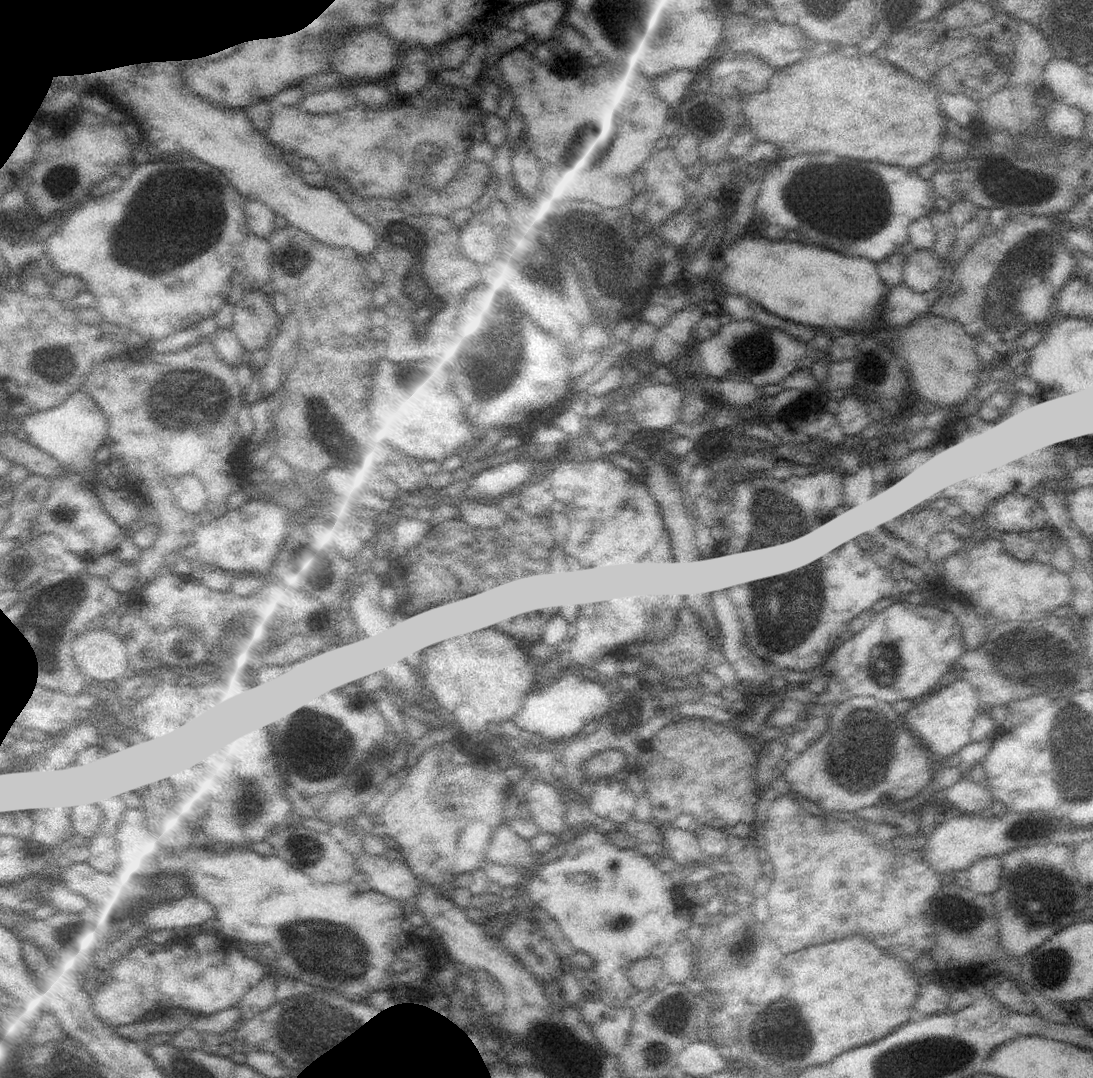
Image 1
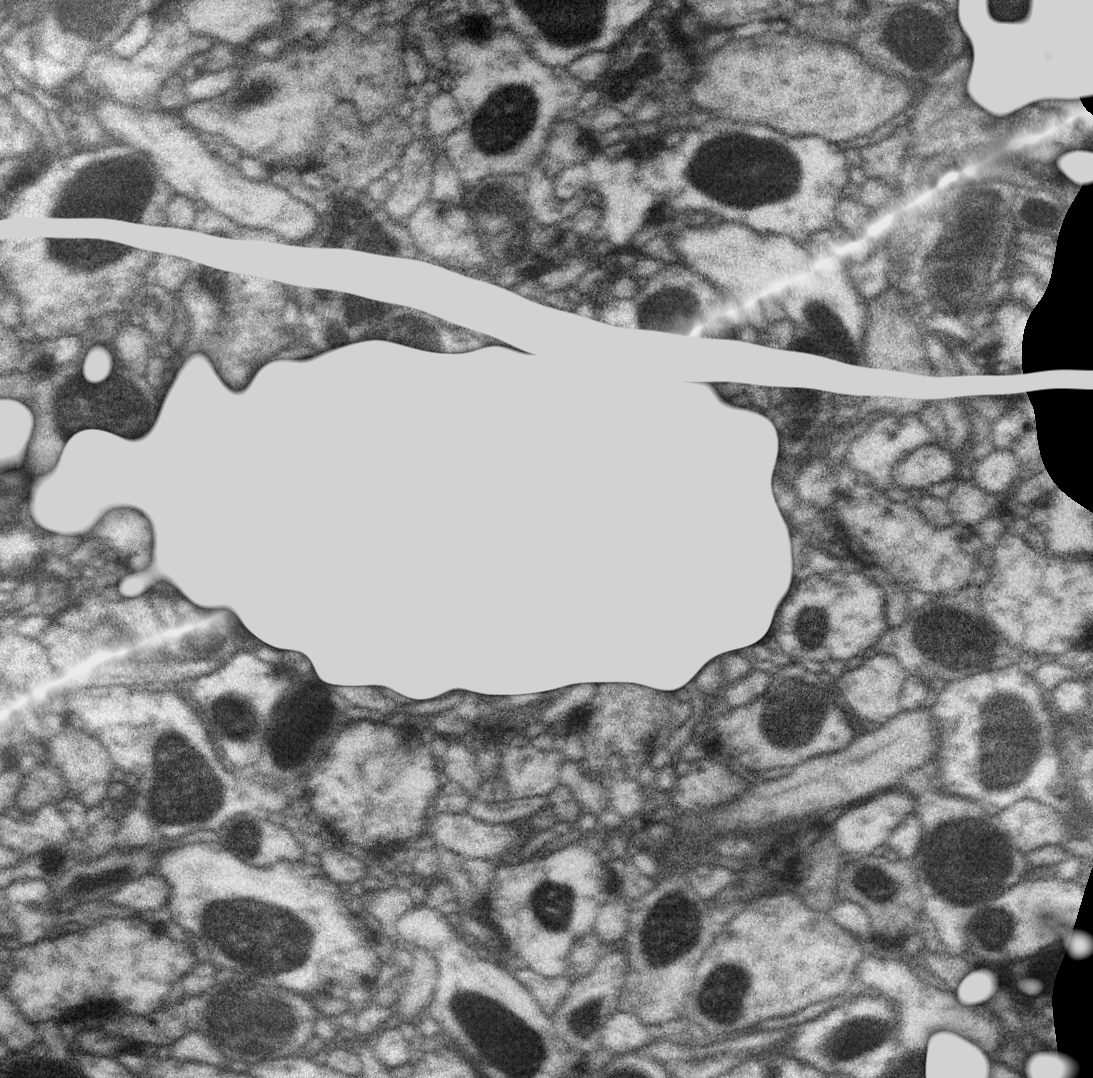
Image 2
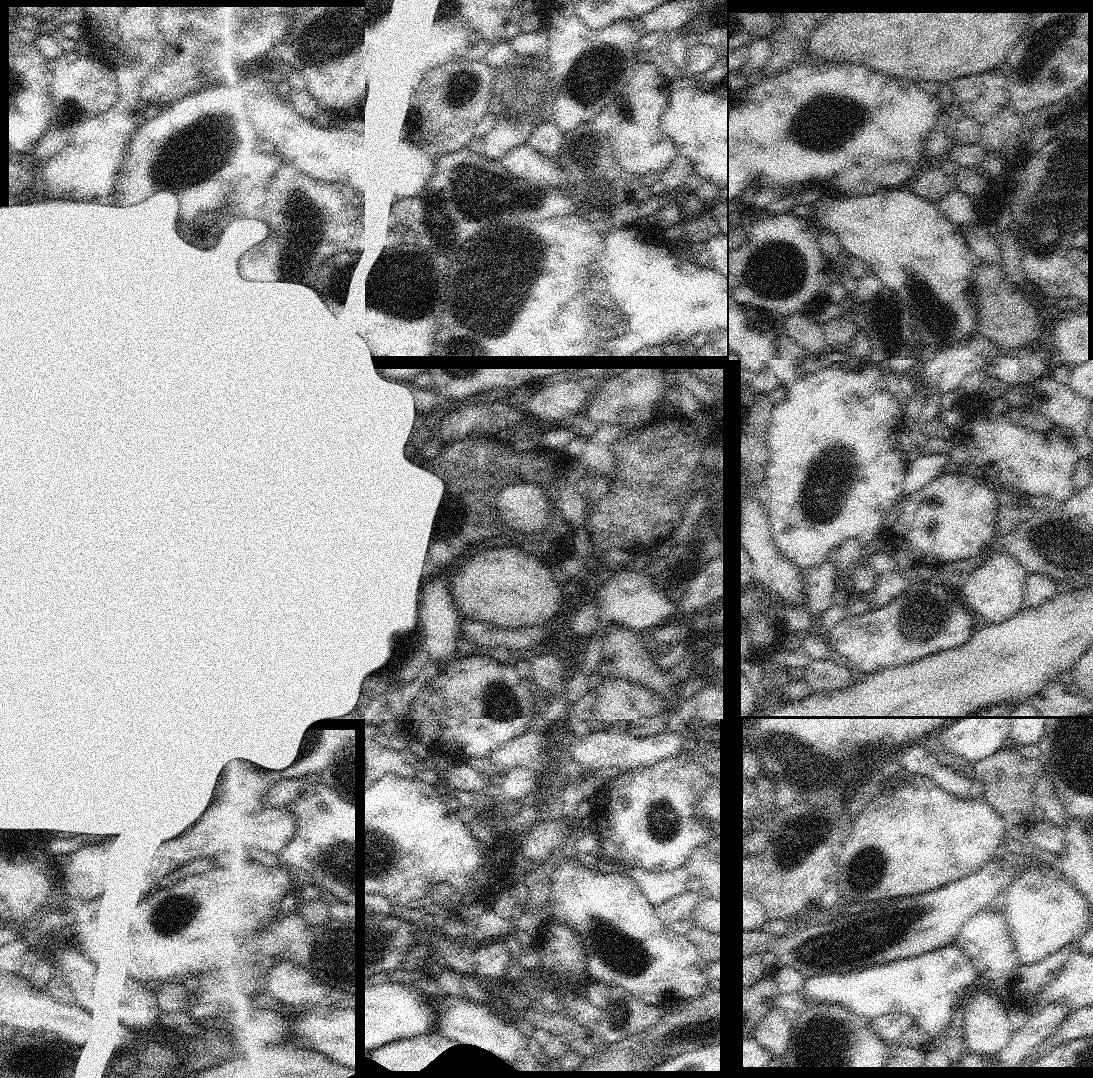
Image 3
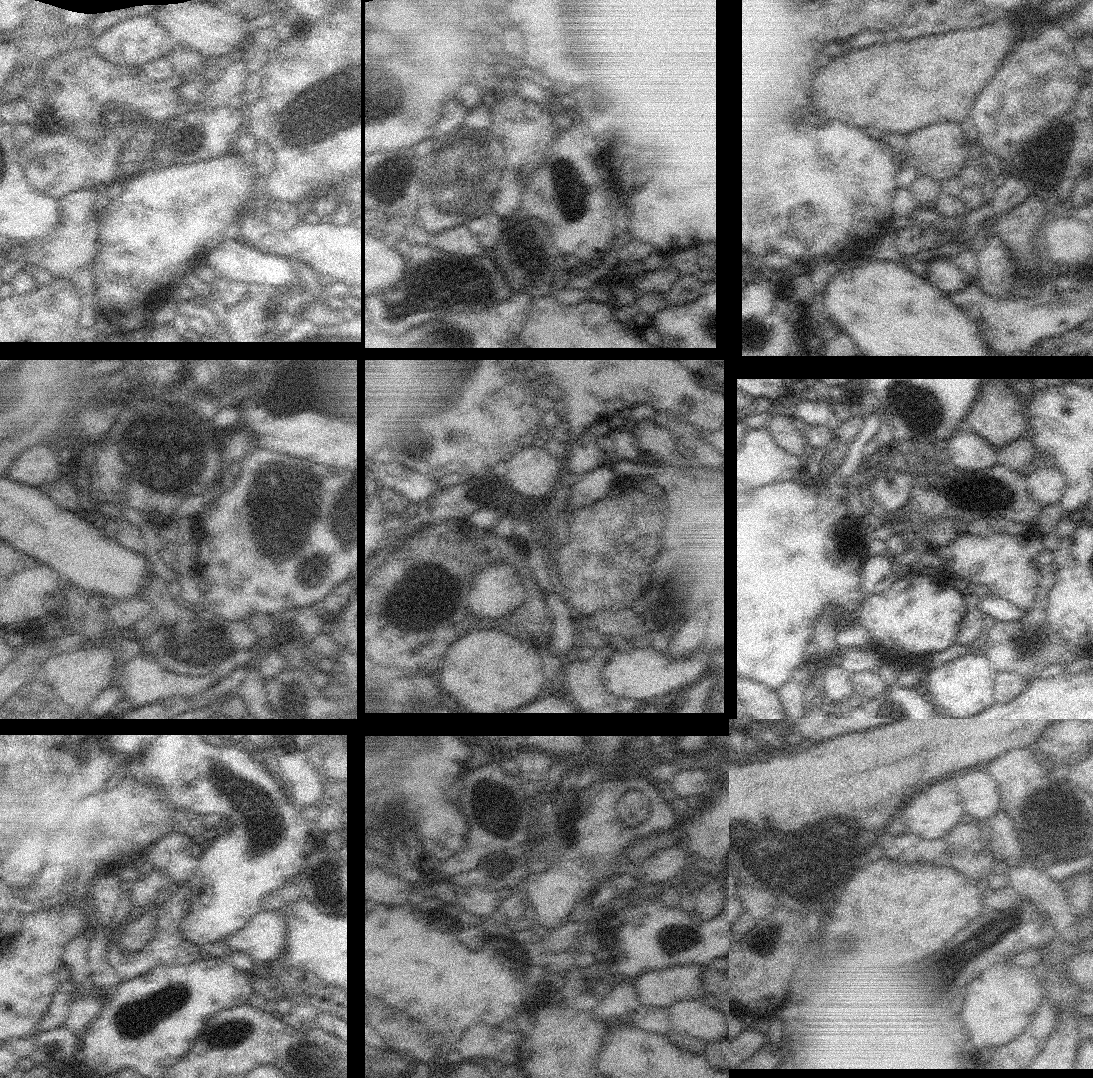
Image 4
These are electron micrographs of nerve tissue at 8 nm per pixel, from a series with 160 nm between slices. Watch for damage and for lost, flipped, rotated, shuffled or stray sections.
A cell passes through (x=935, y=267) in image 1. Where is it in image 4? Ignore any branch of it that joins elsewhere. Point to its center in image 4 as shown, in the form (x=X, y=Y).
(x=949, y=279)

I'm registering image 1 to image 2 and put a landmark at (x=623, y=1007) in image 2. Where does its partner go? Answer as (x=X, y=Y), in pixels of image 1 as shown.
(x=695, y=1031)

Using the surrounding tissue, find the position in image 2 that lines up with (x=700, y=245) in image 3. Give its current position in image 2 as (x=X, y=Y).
(x=595, y=303)

